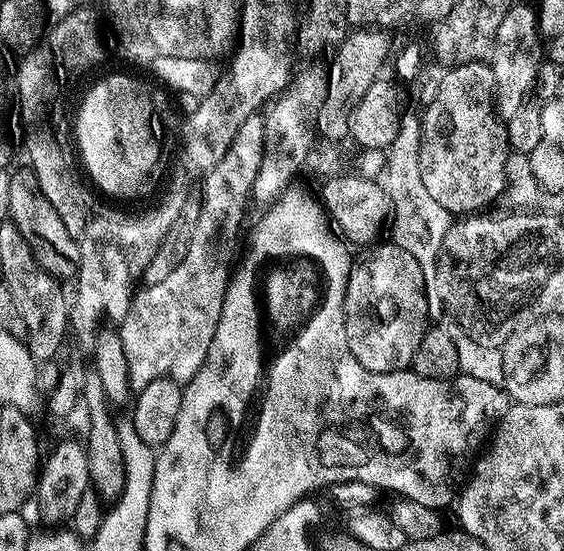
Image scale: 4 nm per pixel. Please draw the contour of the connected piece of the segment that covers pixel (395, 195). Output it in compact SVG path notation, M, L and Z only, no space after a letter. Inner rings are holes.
M407 127L400 128L399 134L393 139L387 155L387 181L385 188L391 198L391 215L389 218L390 240L401 251L409 251L413 259L417 259L417 267L425 275L435 272L435 264L441 251L441 243L445 239L445 231L453 224L453 214L441 207L429 191L425 191L425 183L421 183L419 171L419 140L414 132Z

